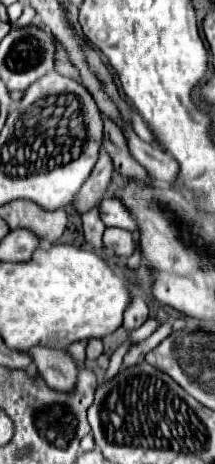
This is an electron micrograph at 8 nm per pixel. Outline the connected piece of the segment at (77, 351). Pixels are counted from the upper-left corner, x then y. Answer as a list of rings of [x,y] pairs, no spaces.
[[[86,341],[75,342],[69,346],[68,352],[76,364],[84,362],[86,357],[86,346]]]

